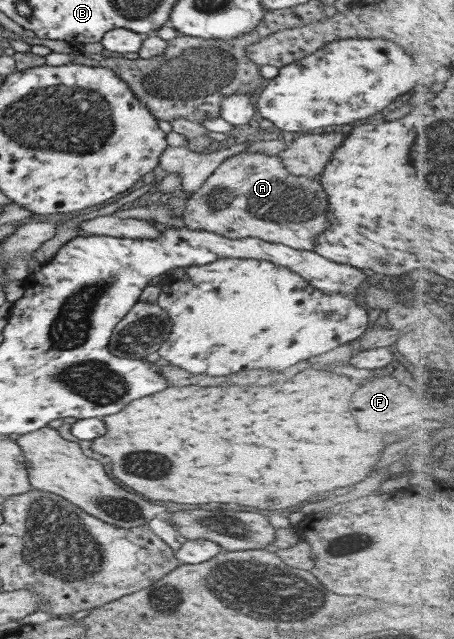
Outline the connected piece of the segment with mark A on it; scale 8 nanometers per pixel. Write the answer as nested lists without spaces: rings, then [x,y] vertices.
[[[242,152],[224,159],[196,192],[187,195],[181,215],[185,227],[192,231],[208,231],[208,215],[212,215],[208,205],[212,209],[234,207],[250,213],[252,217],[282,223],[282,227],[240,227],[236,229],[236,239],[254,237],[292,249],[312,251],[314,237],[328,229],[328,199],[320,183],[306,179],[306,176],[288,173],[277,156]]]

